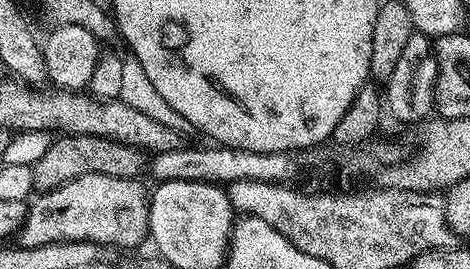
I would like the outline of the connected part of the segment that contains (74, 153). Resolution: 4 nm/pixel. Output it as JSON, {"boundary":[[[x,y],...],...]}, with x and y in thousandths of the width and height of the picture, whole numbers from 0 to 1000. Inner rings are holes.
{"boundary":[[[177,494],[164,502],[126,506],[94,561],[94,580],[70,613],[72,699],[81,710],[117,703],[170,651],[211,643],[213,651],[238,651],[240,658],[291,662],[302,625],[313,625],[315,599],[302,584],[304,558],[281,539],[266,539],[255,524],[240,524],[228,509],[189,509]]]}

